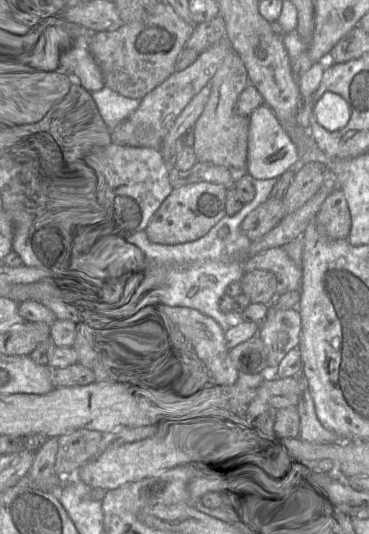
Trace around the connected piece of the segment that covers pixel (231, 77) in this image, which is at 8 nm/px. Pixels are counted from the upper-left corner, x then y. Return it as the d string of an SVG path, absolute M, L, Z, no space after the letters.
M233 50L226 54L209 82L209 97L200 116L192 126L192 149L198 162L226 168L247 169L249 116L235 111L237 99L248 84L248 76L239 55Z

